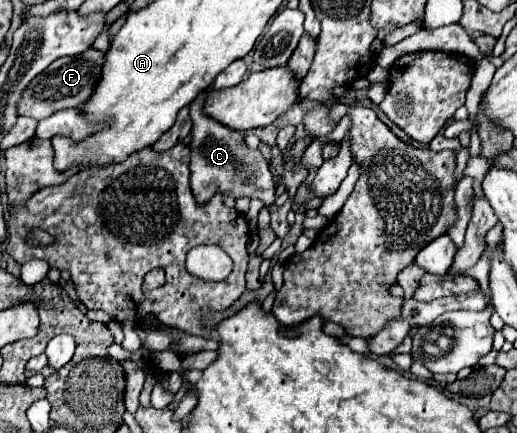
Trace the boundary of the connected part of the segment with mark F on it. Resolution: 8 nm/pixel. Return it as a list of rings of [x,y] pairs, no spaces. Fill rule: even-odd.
[[[88,49],[76,57],[56,59],[56,63],[50,63],[50,67],[44,73],[36,75],[36,79],[32,79],[32,83],[28,83],[28,87],[24,89],[24,93],[16,105],[18,115],[26,115],[26,117],[40,121],[60,109],[78,107],[80,103],[84,103],[84,99],[88,99],[88,95],[92,95],[92,87],[100,79],[102,65],[104,65],[104,53],[96,51],[96,49]]]

